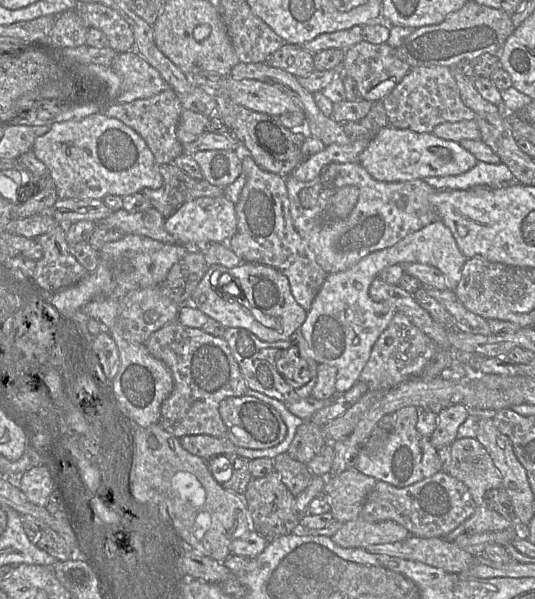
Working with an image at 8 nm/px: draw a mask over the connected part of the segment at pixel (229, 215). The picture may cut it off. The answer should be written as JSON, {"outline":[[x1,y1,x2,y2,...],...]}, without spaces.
{"outline":[[226,196,199,197,184,203,165,219,166,230,177,244,187,248,205,248,209,244,227,243,237,229,235,203]]}

